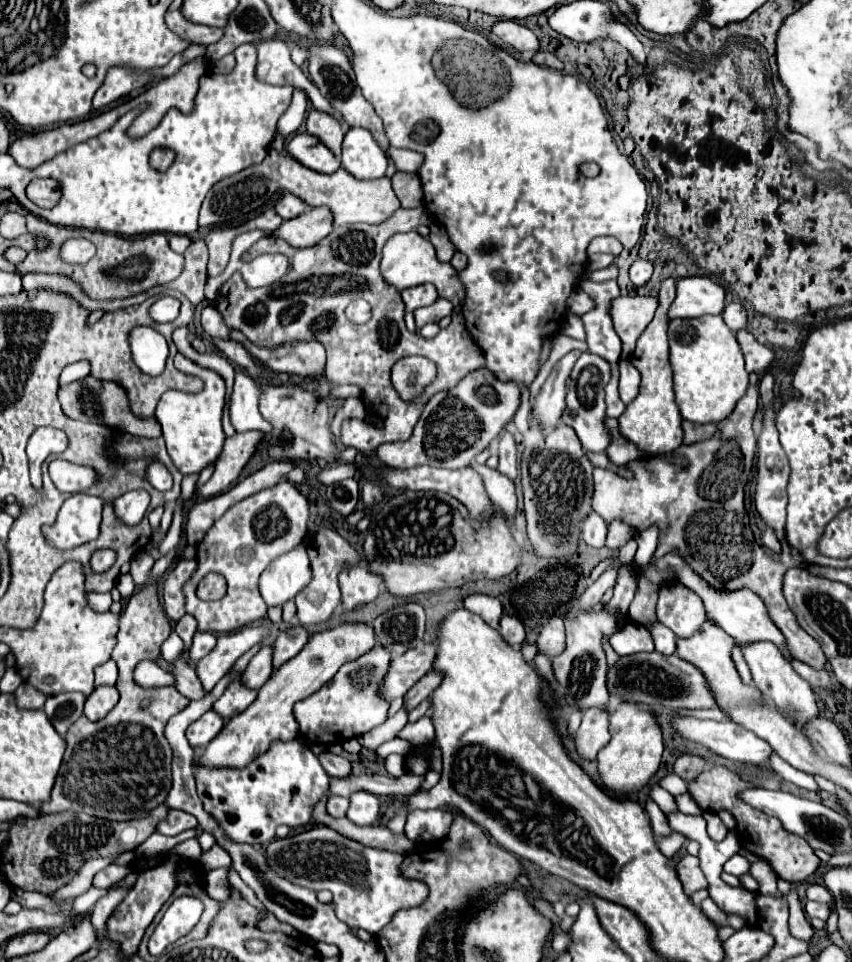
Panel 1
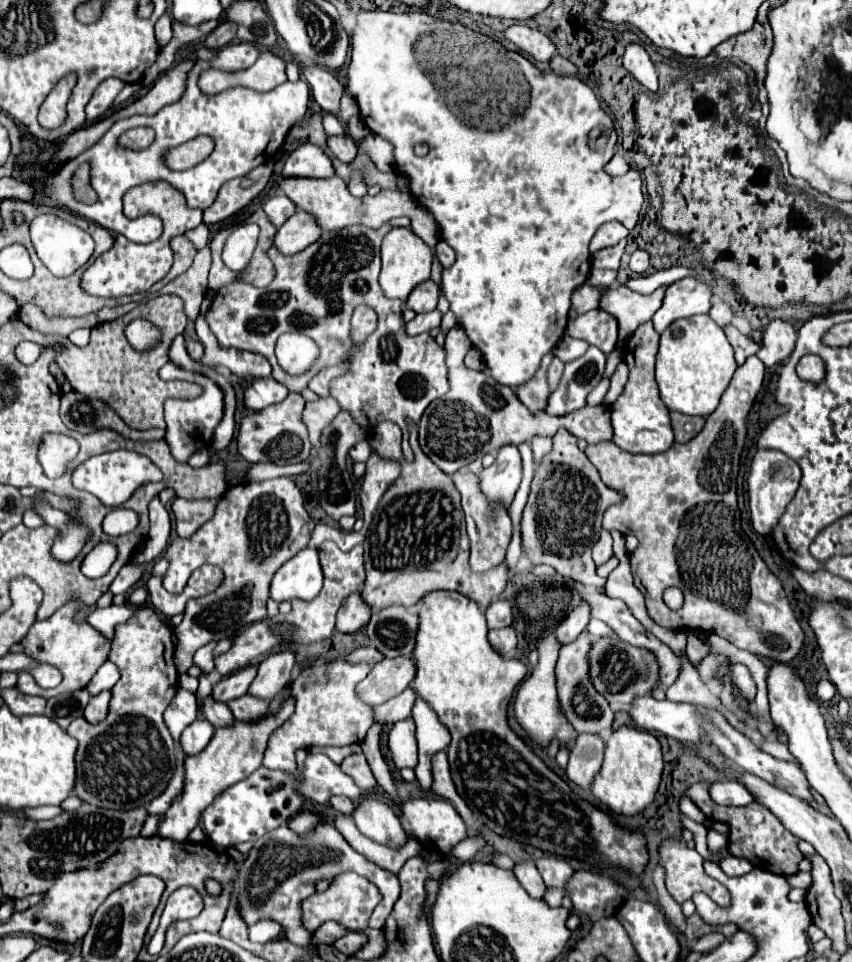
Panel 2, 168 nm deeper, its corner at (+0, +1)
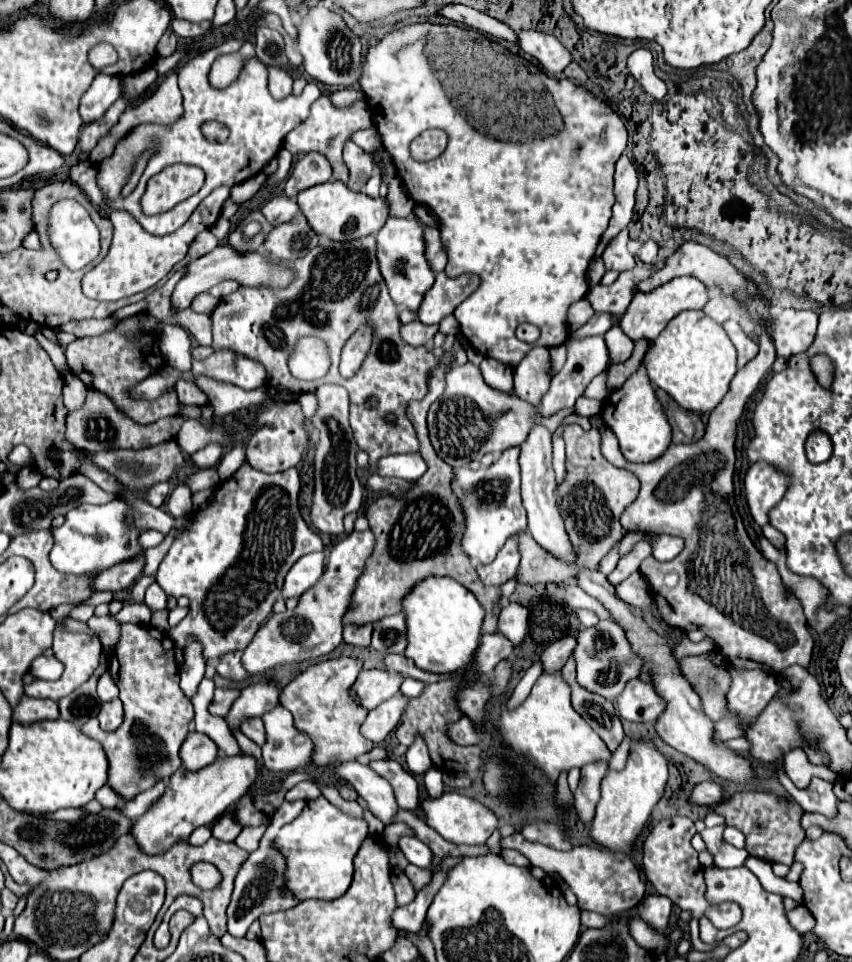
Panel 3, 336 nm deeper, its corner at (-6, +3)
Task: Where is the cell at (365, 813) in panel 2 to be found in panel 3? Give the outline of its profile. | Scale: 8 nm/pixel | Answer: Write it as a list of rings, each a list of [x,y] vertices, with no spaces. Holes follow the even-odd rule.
[[[401,838],[399,840],[399,848],[401,852],[407,856],[407,860],[419,868],[427,868],[431,870],[433,864],[433,852],[427,844],[423,844],[419,838]]]

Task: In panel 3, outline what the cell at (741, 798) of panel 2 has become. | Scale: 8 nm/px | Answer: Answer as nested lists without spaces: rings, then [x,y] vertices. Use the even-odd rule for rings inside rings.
[[[711,780],[697,784],[691,792],[691,804],[697,804],[697,806],[715,806],[721,800],[723,800],[721,786]]]

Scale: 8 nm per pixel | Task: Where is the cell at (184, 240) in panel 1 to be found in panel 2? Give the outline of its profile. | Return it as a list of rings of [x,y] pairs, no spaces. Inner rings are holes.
[[[199,224],[197,228],[193,228],[193,230],[185,232],[183,236],[191,238],[193,246],[197,246],[197,250],[201,250],[201,248],[205,248],[205,246],[207,246],[207,242],[209,242],[209,228],[207,228],[207,224]]]

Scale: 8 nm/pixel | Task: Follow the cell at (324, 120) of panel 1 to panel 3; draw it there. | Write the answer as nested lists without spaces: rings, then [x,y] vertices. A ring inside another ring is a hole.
[[[351,140],[345,144],[343,150],[343,160],[351,172],[347,186],[353,192],[363,192],[367,180],[371,178],[373,170],[375,170],[375,162],[371,158],[371,154],[367,154],[365,150],[361,150],[357,144],[353,144]]]

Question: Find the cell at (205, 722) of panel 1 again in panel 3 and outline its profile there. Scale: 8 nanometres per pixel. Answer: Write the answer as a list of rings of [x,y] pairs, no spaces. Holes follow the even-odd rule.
[[[199,732],[189,734],[181,746],[181,760],[185,770],[201,770],[213,764],[217,756],[219,756],[217,744],[209,736]]]

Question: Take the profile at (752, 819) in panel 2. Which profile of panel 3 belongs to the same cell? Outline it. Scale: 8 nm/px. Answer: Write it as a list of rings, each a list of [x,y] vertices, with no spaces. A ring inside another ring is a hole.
[[[737,792],[731,798],[719,802],[713,808],[717,814],[721,814],[727,822],[727,826],[733,826],[741,830],[747,838],[747,852],[751,856],[757,856],[767,862],[781,862],[791,866],[793,864],[793,852],[795,846],[805,838],[805,830],[799,826],[799,818],[803,816],[803,810],[797,802],[783,804],[783,800],[775,800],[771,792]]]

